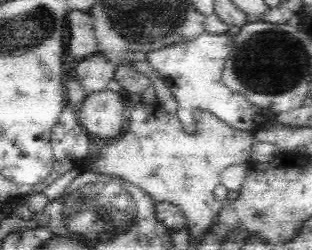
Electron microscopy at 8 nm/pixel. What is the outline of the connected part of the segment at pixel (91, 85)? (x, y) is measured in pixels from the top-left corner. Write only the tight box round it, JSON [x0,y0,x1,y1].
[74,53,116,96]

